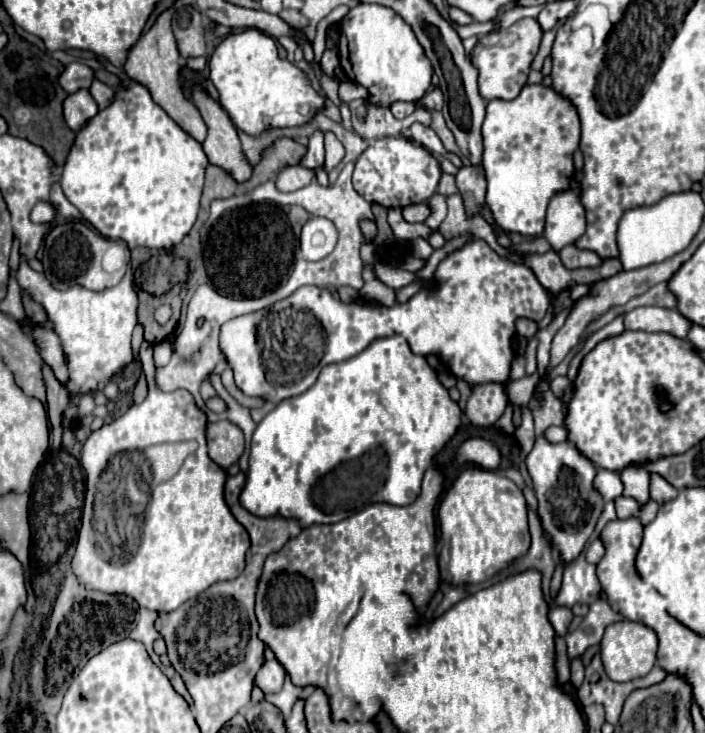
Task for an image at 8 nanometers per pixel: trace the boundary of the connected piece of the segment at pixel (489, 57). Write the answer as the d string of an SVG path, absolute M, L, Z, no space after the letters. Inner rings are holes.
M520 19L510 29L490 31L488 35L478 39L476 47L470 53L470 61L478 69L478 91L484 99L488 99L488 101L492 101L492 99L510 101L510 99L516 99L520 95L522 87L526 85L530 63L538 51L540 37L542 37L542 29L540 29L540 23L536 19ZM508 33L518 35L518 39L512 41L510 45L502 45L500 39L506 37Z

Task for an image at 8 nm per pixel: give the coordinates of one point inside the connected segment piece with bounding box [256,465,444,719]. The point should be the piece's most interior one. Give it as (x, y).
(397, 543)

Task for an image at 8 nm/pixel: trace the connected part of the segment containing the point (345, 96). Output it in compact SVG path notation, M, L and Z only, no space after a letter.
M340 81L340 89L338 89L338 95L340 95L340 101L353 101L355 99L366 99L367 93L362 93L356 85L352 83L346 83L346 81Z

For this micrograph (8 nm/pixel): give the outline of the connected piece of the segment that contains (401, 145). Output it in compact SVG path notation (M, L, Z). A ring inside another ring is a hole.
M404 135L382 137L370 141L366 151L358 157L354 169L354 189L370 203L378 203L388 209L406 207L428 201L436 193L440 177L442 169L438 159L424 145L418 145Z

